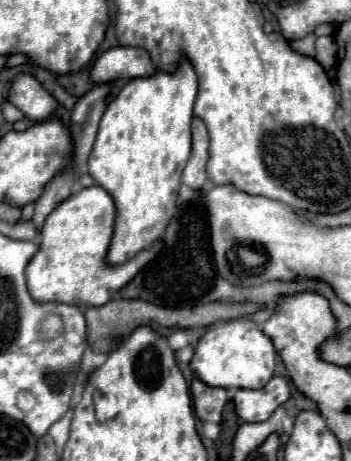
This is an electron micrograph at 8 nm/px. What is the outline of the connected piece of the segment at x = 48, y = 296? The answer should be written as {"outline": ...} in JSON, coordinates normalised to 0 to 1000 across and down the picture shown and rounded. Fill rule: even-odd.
{"outline":[[[279,401],[245,406],[182,432],[131,471],[114,497],[114,527],[103,553],[74,575],[74,618],[85,644],[103,657],[188,657],[239,666],[279,666],[308,657],[319,636],[348,627],[456,540],[462,523],[439,527],[433,540],[393,549],[353,575],[313,579],[296,566],[325,497],[325,436]]]}

